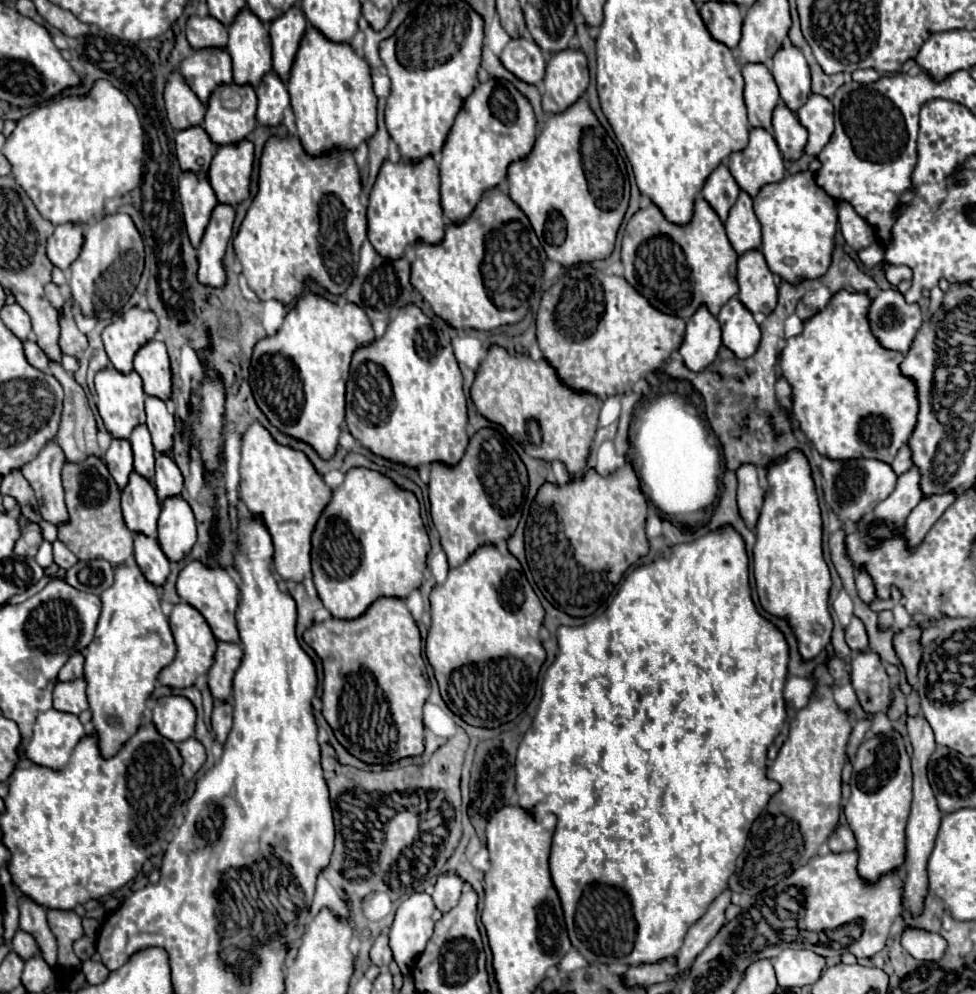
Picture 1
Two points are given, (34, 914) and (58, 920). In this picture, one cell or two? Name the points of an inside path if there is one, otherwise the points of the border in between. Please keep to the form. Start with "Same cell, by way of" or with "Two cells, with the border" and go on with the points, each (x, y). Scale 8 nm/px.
Two cells, with the border (47, 910), (46, 920), (49, 922), (49, 927), (53, 932), (54, 940), (57, 940), (58, 964), (60, 964), (61, 969)

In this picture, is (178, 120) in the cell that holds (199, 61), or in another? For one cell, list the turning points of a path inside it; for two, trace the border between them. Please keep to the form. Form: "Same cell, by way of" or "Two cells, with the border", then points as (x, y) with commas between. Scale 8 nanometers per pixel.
Two cells, with the border (178, 70), (183, 76), (185, 83), (197, 95), (199, 101), (206, 106)

